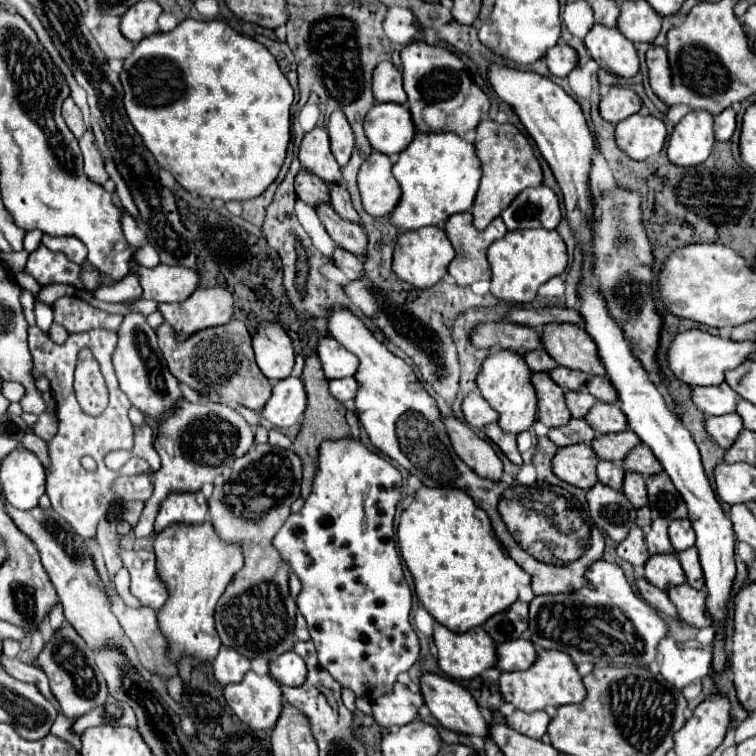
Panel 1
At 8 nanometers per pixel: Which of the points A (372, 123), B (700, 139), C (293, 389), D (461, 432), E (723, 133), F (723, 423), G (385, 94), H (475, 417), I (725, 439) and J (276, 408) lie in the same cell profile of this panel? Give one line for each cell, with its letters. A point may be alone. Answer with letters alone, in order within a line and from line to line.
A
B
C J
D
E
F I
G
H

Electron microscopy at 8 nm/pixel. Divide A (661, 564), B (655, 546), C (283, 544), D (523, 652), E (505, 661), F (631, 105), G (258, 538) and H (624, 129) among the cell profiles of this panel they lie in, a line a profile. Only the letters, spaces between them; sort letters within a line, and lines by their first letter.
A
B
C
D E
F
G
H

